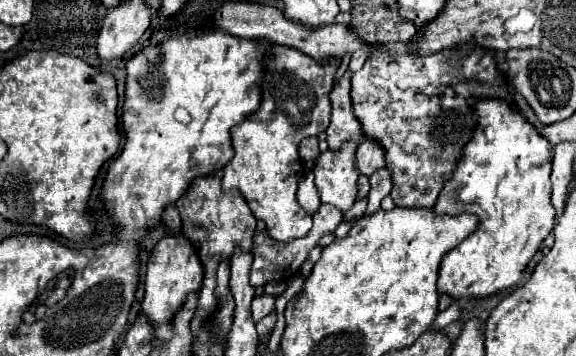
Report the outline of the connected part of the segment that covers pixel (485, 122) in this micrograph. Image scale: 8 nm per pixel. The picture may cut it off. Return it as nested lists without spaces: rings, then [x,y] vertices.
[[[472,98],[470,106],[476,110],[478,124],[470,142],[462,148],[462,156],[450,180],[444,182],[442,192],[434,204],[436,214],[474,214],[478,216],[478,228],[464,242],[452,248],[440,266],[438,292],[446,292],[452,298],[480,298],[516,286],[522,280],[526,264],[532,260],[542,240],[554,226],[554,206],[550,204],[550,168],[552,146],[550,142],[524,118],[524,114],[504,98]]]

